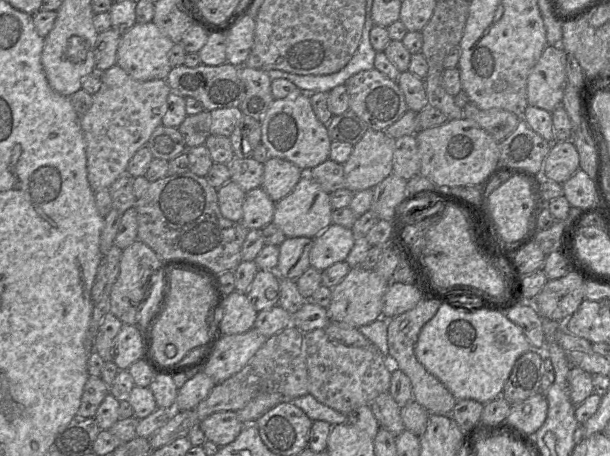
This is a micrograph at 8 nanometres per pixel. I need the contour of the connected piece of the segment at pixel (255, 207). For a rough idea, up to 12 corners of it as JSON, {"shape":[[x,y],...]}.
{"shape":[[257,187],[246,192],[241,223],[262,229],[275,204]]}

